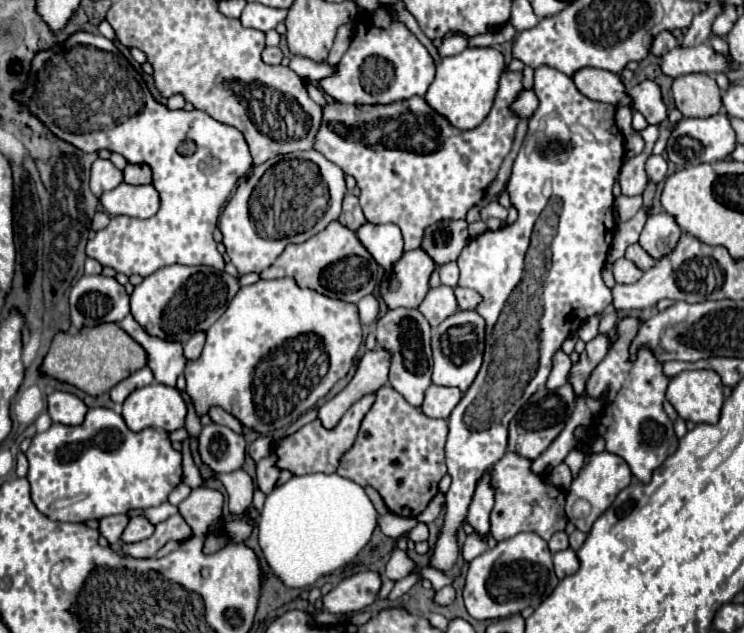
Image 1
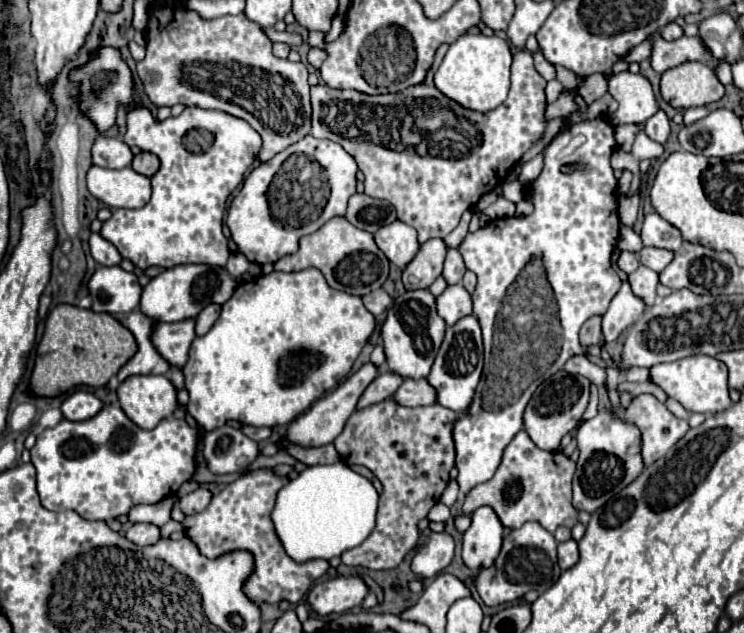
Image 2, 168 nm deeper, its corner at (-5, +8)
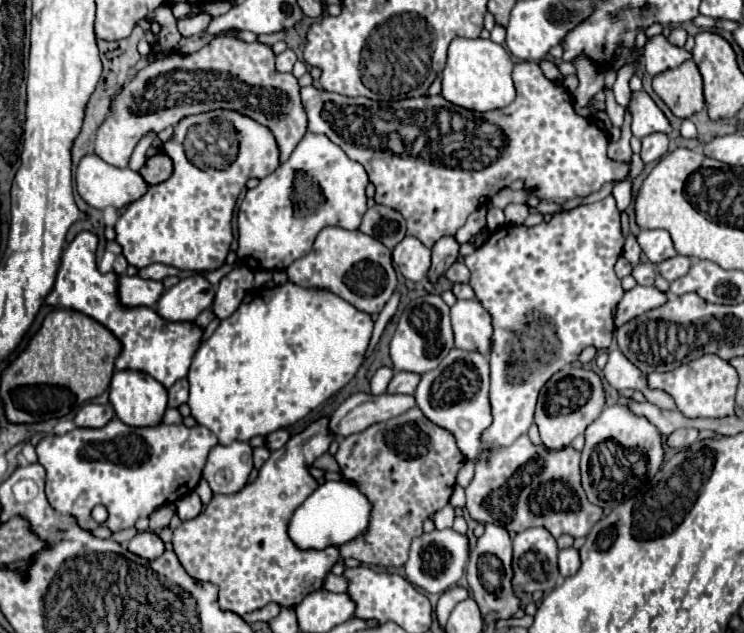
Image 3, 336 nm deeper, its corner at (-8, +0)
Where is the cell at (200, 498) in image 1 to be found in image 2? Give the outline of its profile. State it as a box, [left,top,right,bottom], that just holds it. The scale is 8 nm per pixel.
[178,486,212,516]

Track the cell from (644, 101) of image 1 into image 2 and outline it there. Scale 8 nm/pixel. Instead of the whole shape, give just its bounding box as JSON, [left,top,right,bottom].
[644,108,670,144]

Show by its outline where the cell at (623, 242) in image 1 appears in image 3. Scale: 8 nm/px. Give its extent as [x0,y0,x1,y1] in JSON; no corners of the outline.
[633,262,655,286]

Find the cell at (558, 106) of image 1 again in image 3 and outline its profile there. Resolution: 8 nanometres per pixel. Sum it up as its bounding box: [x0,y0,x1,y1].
[465,196,625,448]

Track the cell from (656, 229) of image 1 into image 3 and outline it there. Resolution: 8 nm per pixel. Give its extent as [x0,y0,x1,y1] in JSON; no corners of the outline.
[637,230,677,264]

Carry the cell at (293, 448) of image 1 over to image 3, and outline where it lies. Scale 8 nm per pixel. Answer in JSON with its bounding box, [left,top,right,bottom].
[387,372,421,394]

